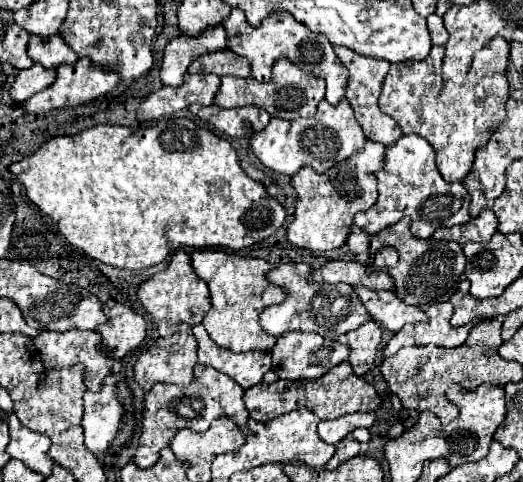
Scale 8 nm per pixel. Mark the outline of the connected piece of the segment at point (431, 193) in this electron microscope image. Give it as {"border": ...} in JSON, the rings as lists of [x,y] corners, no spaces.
{"border":[[[410,134],[386,146],[384,168],[376,174],[378,178],[378,200],[370,210],[358,212],[354,224],[368,234],[376,234],[382,228],[396,224],[408,216],[412,220],[410,230],[416,238],[430,238],[436,228],[452,228],[470,220],[468,216],[468,192],[460,182],[446,182],[434,162],[434,148],[422,136]]]}

